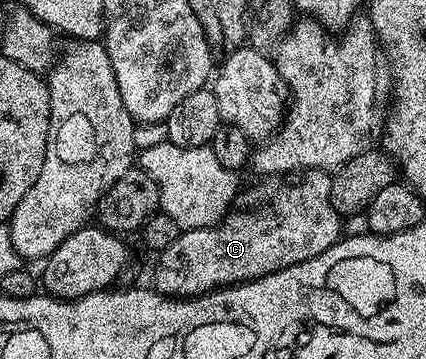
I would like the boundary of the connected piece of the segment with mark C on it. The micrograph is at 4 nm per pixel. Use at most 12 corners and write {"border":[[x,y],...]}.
{"border":[[332,176],[240,190],[158,252],[154,290],[194,297],[309,261],[343,219]]}

